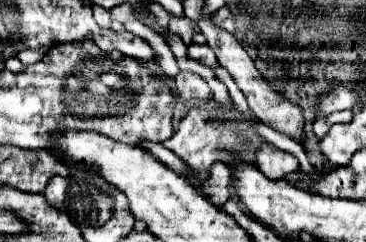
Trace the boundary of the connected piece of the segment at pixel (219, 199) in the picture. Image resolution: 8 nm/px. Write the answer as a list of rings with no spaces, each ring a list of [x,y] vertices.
[[[214,163],[210,167],[210,175],[202,183],[204,197],[214,205],[224,205],[232,193],[232,177],[226,163]]]

